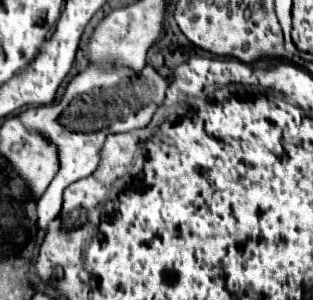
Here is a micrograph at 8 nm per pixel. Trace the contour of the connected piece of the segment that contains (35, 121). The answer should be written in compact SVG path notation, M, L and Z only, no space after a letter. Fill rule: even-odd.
M91 62L83 72L71 78L59 104L29 108L19 114L25 126L51 138L59 148L61 170L37 202L37 216L39 216L37 224L43 230L49 226L51 220L59 216L61 204L63 204L63 190L75 180L89 176L97 170L101 162L101 150L103 150L105 138L115 132L145 128L151 122L155 110L165 100L167 82L153 66L147 64L143 68L141 82L139 82L139 74L135 74L131 68L119 66L119 64L109 64L109 66L111 68L103 68L101 64ZM103 110L105 110L105 120L103 120Z

